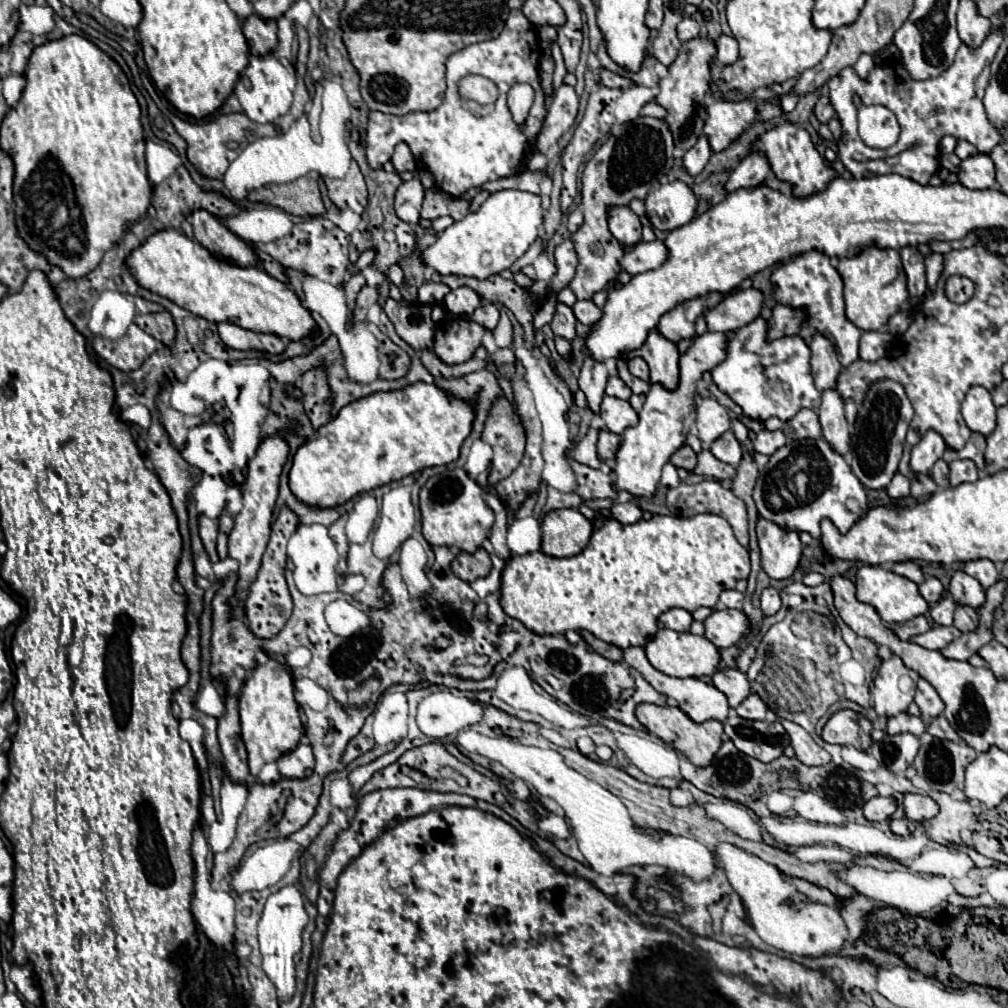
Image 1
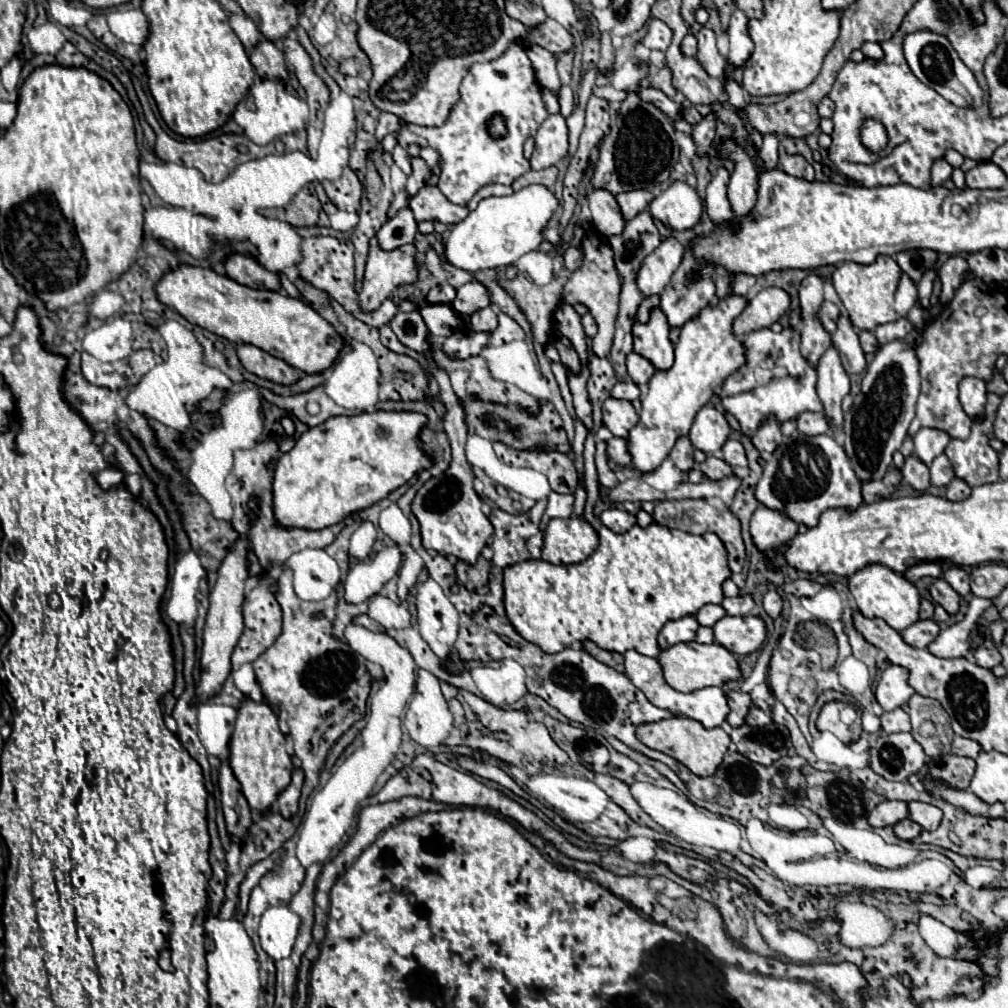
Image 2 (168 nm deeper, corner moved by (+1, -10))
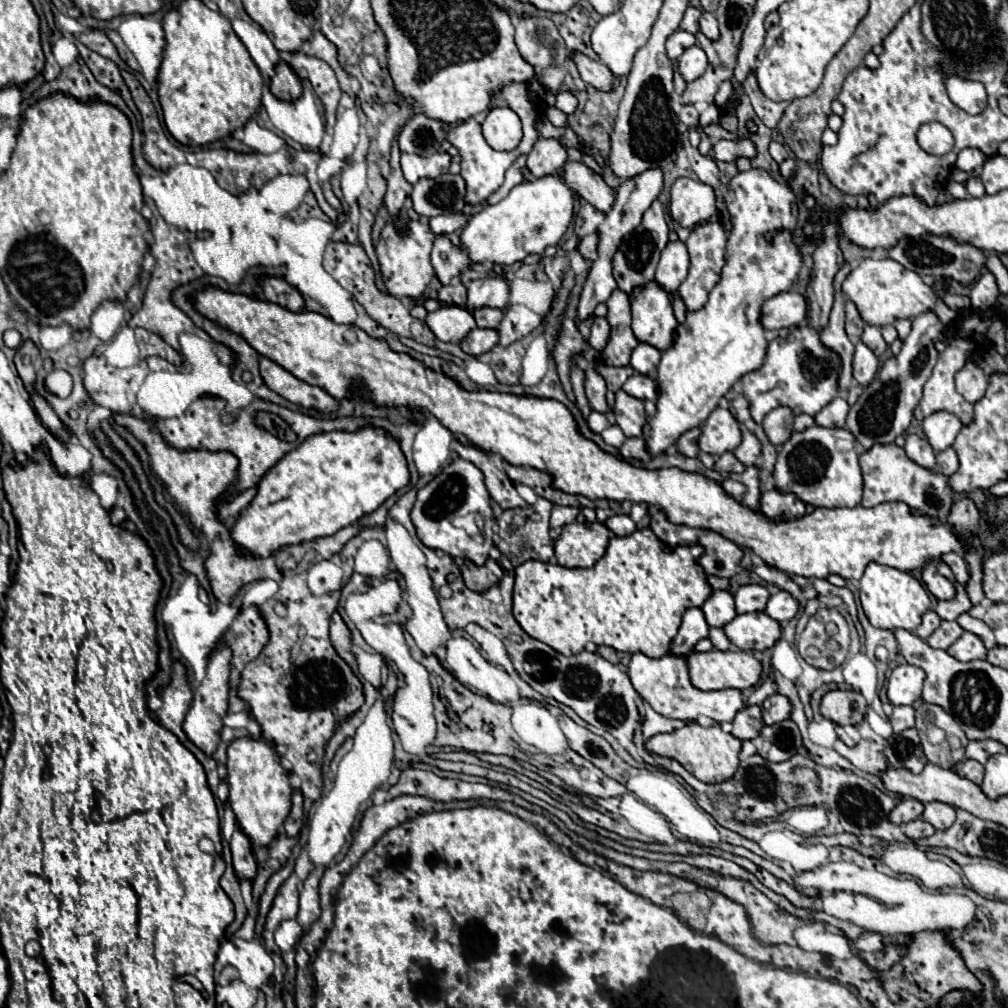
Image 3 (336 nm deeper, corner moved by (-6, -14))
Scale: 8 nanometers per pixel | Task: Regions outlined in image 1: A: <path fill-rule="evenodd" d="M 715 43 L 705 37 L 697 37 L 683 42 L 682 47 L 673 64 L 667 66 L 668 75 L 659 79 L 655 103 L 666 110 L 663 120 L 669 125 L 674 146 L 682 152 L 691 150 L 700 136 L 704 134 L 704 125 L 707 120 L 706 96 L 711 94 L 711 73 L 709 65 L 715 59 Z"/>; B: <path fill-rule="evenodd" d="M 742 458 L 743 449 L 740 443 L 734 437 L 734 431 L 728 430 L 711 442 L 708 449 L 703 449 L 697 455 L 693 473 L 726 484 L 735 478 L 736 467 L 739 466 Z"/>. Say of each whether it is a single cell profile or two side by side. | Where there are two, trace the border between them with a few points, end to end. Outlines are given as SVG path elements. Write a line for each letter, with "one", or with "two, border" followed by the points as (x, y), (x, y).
A: one
B: two, border (708, 448), (720, 460), (735, 467)

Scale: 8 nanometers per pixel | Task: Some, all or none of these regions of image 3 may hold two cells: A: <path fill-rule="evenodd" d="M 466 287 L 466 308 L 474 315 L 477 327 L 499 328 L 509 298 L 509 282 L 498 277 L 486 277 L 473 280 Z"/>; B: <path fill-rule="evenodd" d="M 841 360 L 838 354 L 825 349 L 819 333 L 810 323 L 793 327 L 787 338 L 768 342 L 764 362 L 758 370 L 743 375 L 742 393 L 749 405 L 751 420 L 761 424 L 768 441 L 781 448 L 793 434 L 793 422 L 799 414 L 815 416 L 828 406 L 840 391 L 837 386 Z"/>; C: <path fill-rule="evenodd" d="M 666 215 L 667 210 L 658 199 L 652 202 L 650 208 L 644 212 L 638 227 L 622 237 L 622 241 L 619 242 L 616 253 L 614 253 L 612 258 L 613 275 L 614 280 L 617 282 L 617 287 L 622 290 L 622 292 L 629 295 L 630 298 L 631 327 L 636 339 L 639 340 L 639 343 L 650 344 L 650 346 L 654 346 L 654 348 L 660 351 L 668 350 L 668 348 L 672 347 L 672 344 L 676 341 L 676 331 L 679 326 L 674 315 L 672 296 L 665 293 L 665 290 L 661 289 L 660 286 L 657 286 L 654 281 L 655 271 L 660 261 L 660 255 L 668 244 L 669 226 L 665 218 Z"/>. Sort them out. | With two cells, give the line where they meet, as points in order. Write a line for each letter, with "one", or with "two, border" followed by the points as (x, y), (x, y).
A: two, border (503, 310), (485, 306), (472, 312)
B: two, border (794, 417), (786, 406), (780, 405), (772, 409), (761, 420), (761, 423)
C: two, border (653, 281), (635, 289), (631, 295)

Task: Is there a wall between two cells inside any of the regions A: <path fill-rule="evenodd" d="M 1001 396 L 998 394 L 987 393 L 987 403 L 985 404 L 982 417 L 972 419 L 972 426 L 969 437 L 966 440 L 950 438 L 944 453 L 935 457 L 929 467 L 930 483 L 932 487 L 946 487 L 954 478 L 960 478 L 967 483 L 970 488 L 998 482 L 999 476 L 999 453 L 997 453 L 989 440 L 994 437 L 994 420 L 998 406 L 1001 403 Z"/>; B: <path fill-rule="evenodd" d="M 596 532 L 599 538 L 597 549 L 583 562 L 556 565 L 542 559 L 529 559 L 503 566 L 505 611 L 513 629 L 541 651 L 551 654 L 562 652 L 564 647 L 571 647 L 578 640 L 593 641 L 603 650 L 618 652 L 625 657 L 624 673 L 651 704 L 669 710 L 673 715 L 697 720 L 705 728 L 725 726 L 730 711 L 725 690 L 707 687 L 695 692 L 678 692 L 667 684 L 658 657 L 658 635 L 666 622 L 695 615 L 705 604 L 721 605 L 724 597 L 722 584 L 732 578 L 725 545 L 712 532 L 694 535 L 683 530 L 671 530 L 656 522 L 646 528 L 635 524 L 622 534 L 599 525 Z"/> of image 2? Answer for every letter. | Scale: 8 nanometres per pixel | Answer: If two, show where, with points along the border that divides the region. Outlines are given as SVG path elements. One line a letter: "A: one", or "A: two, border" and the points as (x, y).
A: two, border (944, 452), (952, 466), (955, 477)
B: two, border (622, 654), (627, 649), (636, 649), (644, 655), (657, 657)

